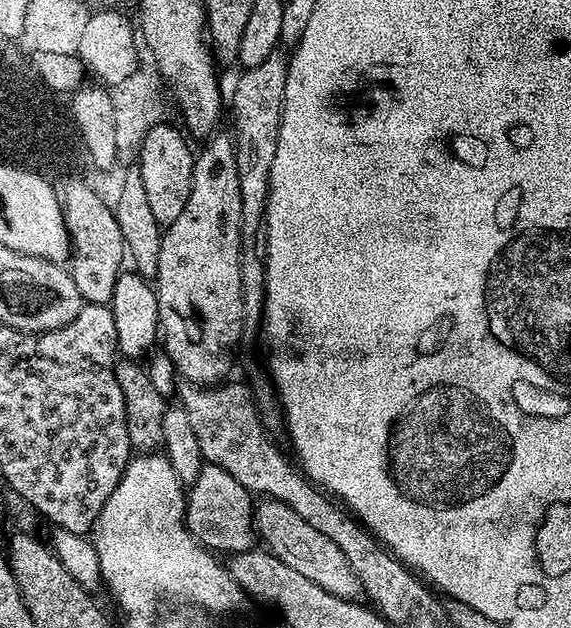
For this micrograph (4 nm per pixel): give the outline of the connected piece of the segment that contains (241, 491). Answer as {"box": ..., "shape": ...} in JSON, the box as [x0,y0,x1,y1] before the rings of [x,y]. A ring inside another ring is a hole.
{"box":[185,463,257,553],"shape":[[[207,463],[201,469],[201,473],[197,473],[197,481],[189,484],[189,490],[186,492],[185,498],[187,500],[187,513],[185,516],[187,529],[204,547],[215,553],[220,553],[219,551],[234,553],[249,551],[256,546],[257,532],[255,530],[253,502],[251,503],[253,495],[252,492],[245,489],[245,485],[241,485],[241,481],[237,481],[237,477],[233,477],[233,473],[225,473],[225,469]]]}

